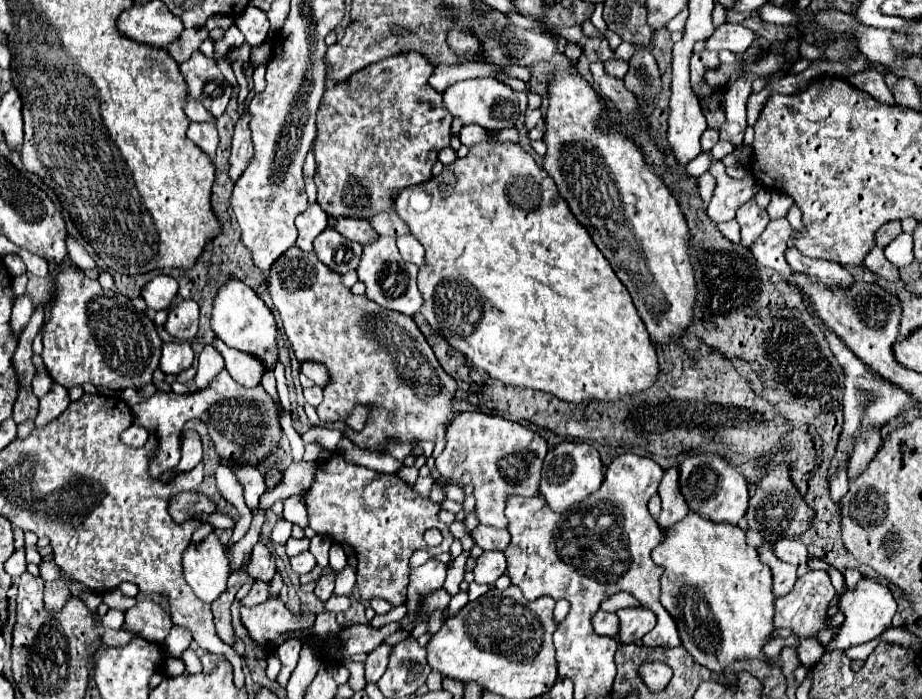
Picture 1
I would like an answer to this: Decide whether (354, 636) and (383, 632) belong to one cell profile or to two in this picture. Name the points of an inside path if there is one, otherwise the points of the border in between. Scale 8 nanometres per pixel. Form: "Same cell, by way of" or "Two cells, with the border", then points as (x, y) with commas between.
Same cell, by way of (369, 640)

